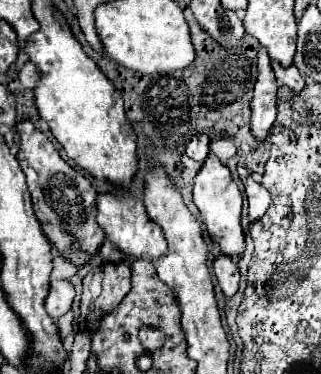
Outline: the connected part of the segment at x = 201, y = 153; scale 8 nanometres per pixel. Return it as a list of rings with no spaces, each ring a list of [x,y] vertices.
[[[194,135],[186,145],[186,153],[196,161],[204,161],[208,157],[208,143],[208,135]]]

